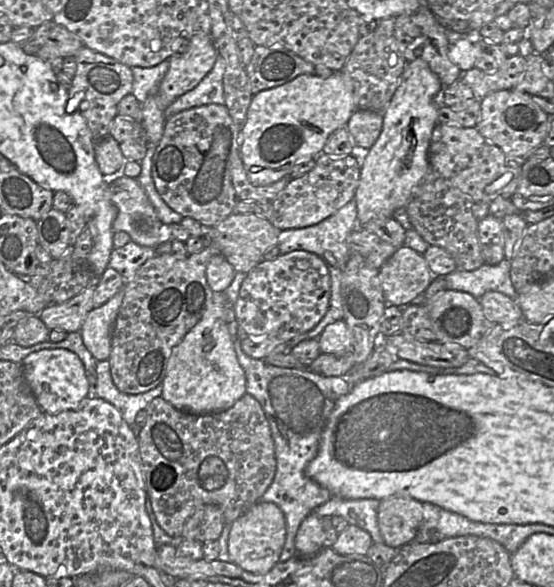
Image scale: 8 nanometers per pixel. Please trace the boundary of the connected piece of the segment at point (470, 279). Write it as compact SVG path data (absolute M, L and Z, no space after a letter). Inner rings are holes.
M504 258L496 265L484 263L473 271L456 269L444 276L446 289L465 292L476 299L488 291L495 291L517 300L518 294L510 278L510 267L510 260Z

